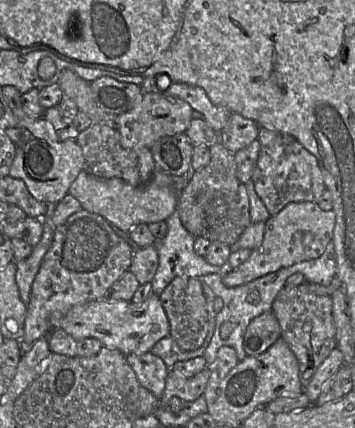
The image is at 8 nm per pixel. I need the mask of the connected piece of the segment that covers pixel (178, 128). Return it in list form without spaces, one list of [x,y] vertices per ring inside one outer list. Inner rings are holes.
[[[144,93],[142,101],[138,106],[114,117],[113,125],[120,135],[120,142],[124,148],[151,148],[162,137],[185,133],[193,119],[192,112],[191,106],[176,96]]]

